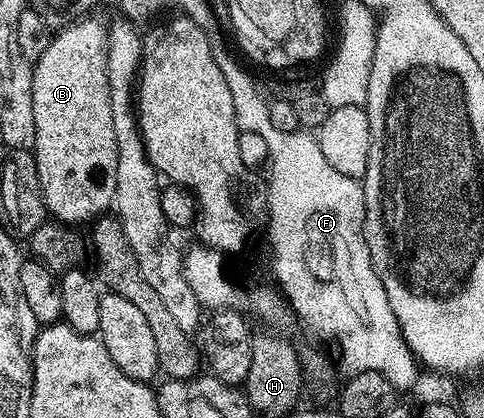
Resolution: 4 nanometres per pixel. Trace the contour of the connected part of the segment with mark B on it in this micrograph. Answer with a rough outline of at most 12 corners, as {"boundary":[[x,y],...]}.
{"boundary":[[84,18],[33,64],[48,213],[112,207],[107,33]]}

